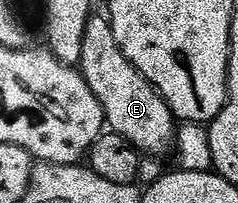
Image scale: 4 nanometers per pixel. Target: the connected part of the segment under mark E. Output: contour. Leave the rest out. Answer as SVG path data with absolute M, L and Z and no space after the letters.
M91 16L82 40L82 78L88 83L92 95L100 103L106 124L129 143L139 154L159 159L175 148L176 118L166 106L166 100L142 76L142 72L120 51L112 35L112 27L105 16Z

